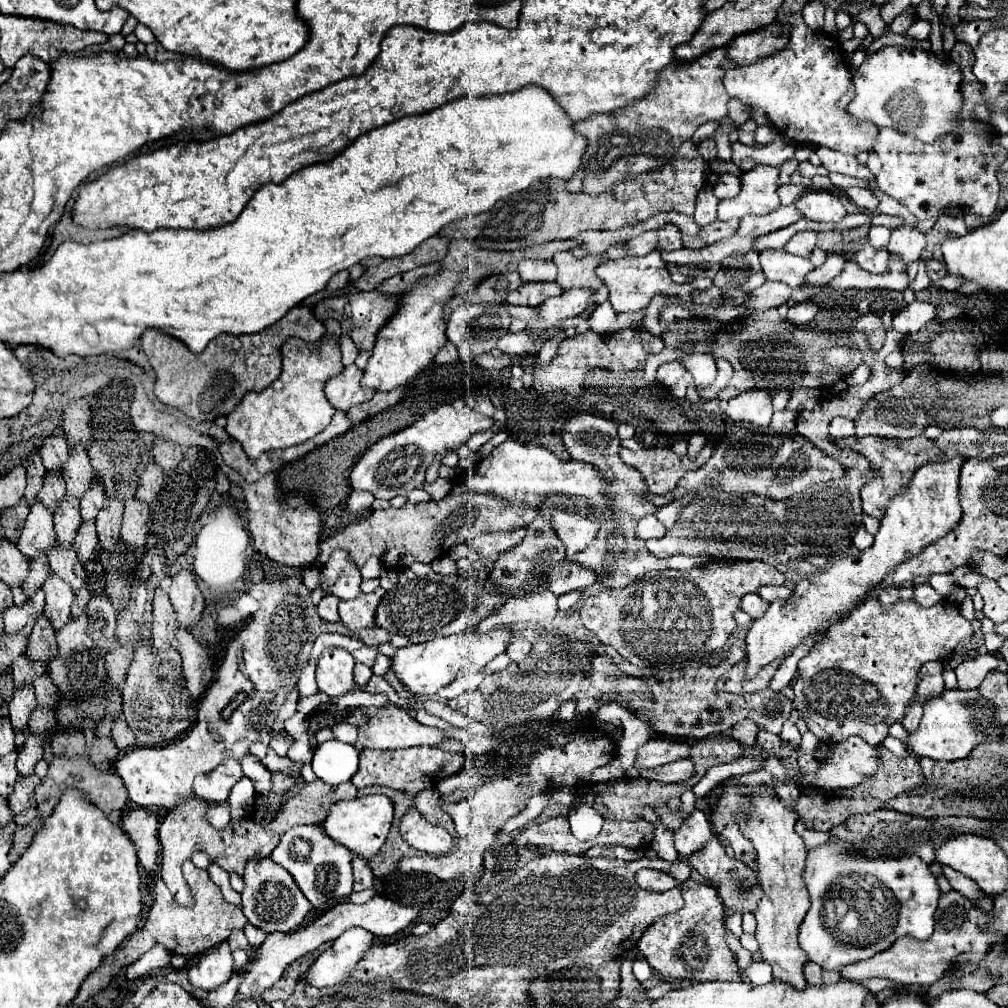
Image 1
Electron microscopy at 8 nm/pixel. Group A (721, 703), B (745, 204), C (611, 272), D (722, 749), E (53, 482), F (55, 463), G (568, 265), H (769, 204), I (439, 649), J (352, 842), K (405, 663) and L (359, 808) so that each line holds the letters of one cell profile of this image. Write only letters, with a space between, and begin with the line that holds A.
A
B H
C
D
E
F
G
I K
J L

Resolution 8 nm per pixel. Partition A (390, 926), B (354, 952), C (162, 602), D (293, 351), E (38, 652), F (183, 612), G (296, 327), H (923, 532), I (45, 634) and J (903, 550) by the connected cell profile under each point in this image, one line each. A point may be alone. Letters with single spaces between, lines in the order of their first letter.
A
B
C
D
E I
F
G
H J

